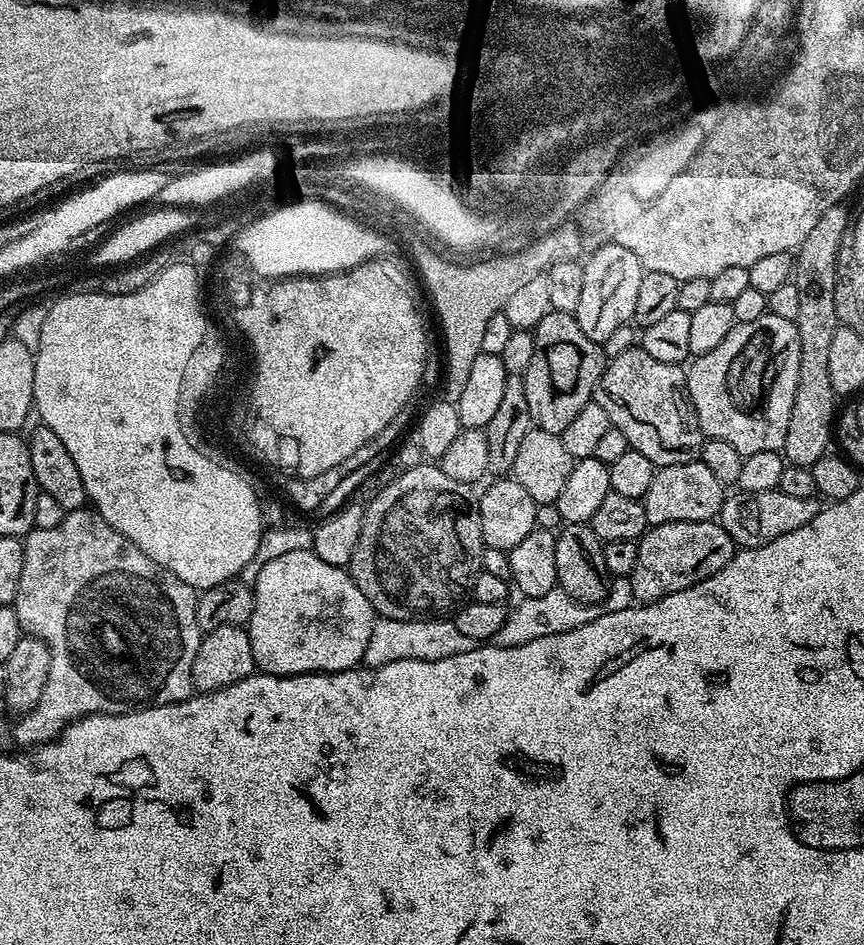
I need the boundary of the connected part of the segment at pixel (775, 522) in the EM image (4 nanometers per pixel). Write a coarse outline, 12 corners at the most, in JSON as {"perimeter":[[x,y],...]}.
{"perimeter":[[779,488],[725,495],[718,522],[740,548],[806,526],[819,499]]}

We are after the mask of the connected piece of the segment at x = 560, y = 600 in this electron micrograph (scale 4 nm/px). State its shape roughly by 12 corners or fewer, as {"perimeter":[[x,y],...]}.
{"perimeter":[[611,581],[601,604],[559,586],[509,611],[505,648],[566,634],[607,612],[633,607],[632,581]]}

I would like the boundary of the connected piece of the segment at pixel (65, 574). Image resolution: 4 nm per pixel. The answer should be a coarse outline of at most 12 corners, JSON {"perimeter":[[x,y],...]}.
{"perimeter":[[91,507],[23,537],[21,749],[193,695],[197,589]]}

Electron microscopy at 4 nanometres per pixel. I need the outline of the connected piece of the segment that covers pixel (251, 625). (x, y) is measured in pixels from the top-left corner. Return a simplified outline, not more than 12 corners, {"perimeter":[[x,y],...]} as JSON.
{"perimeter":[[311,548],[266,562],[246,627],[261,673],[363,661],[372,604]]}

